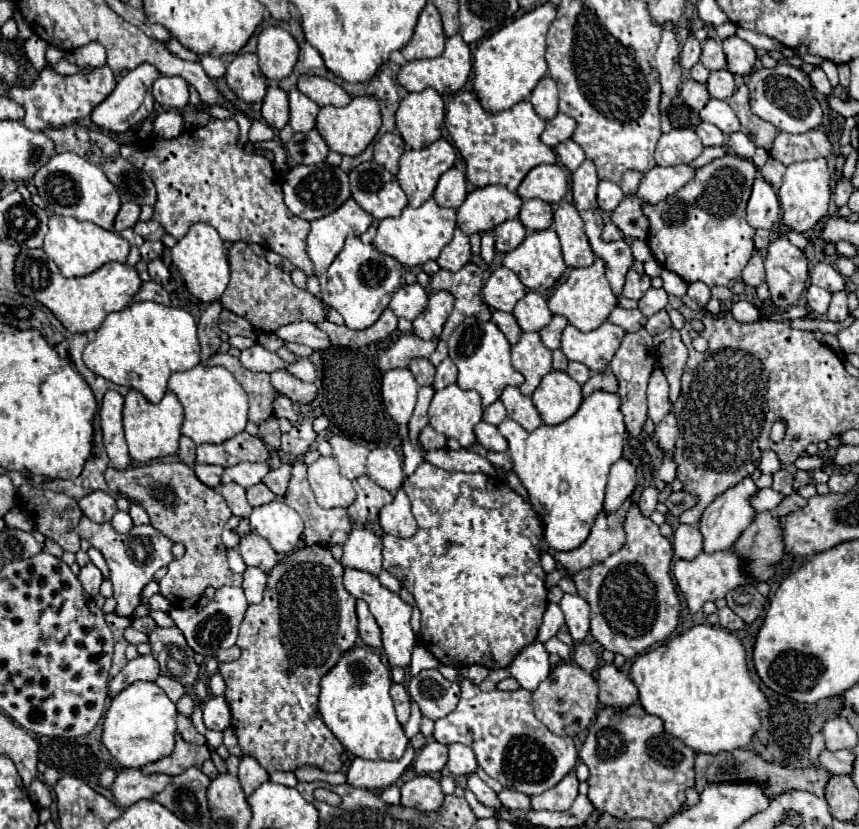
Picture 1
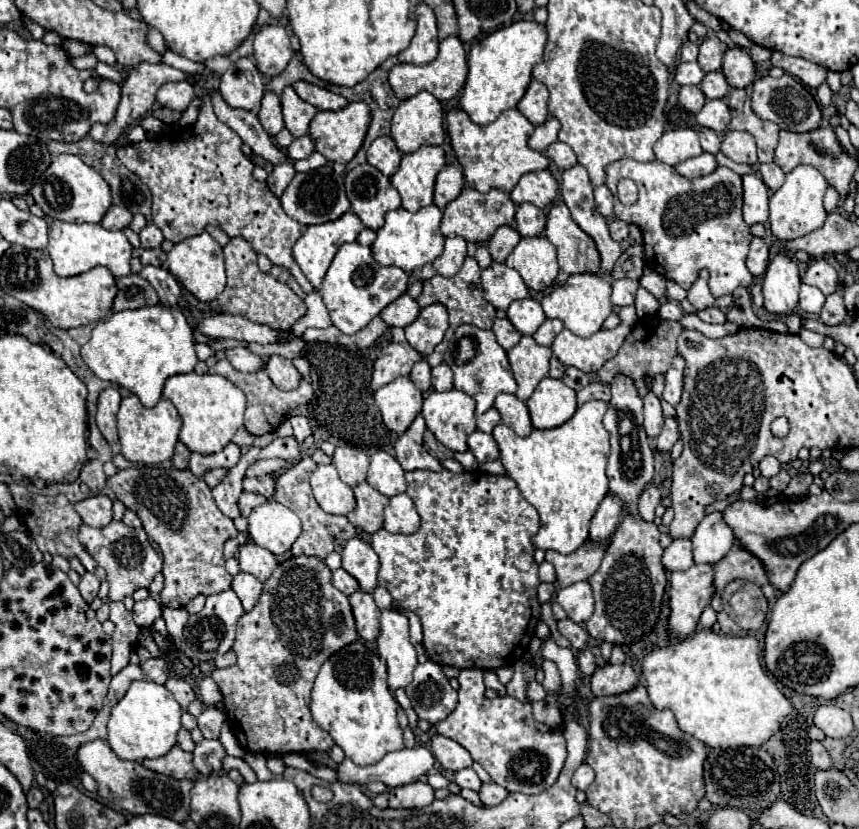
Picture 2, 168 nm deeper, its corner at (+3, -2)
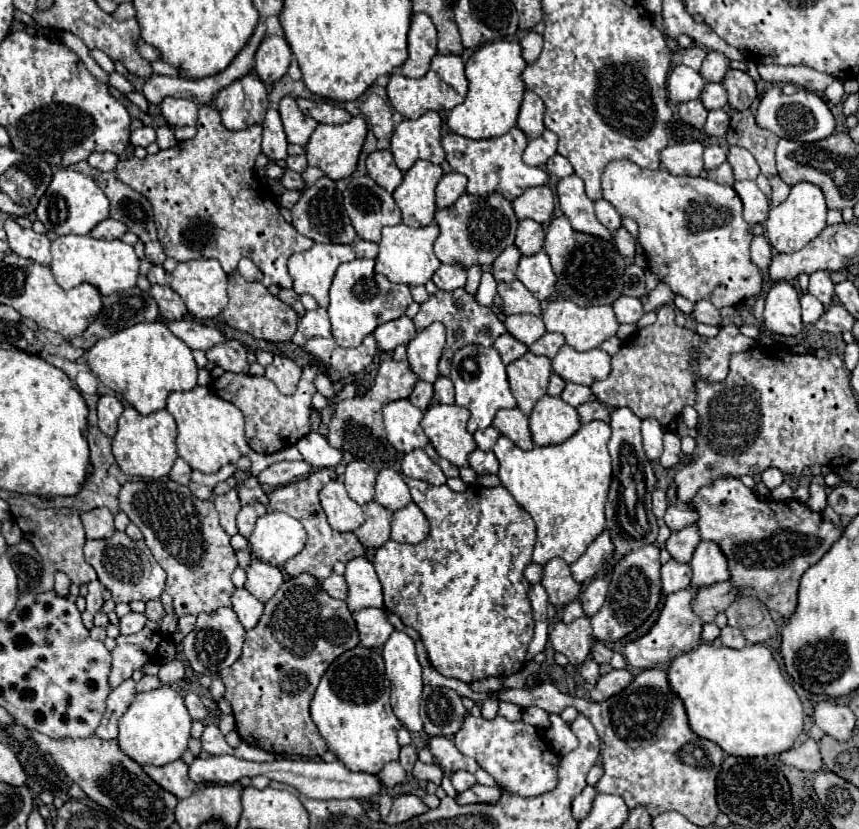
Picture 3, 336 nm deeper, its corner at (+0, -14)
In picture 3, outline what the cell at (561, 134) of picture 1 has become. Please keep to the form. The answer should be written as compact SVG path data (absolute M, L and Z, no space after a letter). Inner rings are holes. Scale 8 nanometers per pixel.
M545 130L539 138L529 140L525 152L523 152L523 162L529 166L543 166L555 152L557 152L559 138L551 130Z

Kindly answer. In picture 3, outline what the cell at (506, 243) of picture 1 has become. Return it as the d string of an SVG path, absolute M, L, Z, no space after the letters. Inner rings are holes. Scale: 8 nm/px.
M507 246L497 260L491 264L491 272L495 276L495 280L503 280L503 282L511 282L515 280L515 270L517 270L517 262L521 258L521 252L517 246Z

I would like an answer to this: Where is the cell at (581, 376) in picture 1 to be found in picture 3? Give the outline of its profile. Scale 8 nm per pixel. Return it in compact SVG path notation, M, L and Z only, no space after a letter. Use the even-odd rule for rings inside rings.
M569 382L569 384L565 386L563 394L561 394L561 400L565 400L567 404L571 404L571 406L577 408L577 406L581 406L581 404L585 404L585 402L595 400L595 396L593 396L593 392L591 392L589 386L581 386L581 384Z

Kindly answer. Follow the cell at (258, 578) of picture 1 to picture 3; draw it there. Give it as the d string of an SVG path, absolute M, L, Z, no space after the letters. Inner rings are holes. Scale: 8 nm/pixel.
M239 588L233 592L233 610L237 612L241 624L245 626L245 630L251 630L255 628L255 624L259 622L261 614L263 614L263 602L257 600L249 590L245 588Z

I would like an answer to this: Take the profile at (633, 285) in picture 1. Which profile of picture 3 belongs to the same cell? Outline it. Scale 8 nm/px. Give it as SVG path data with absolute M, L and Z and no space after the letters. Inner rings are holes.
M619 296L613 302L613 312L619 320L619 324L637 324L643 316L643 304L639 298L633 296Z

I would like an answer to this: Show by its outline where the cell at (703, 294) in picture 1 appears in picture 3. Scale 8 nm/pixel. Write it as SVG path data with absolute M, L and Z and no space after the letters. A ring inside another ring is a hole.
M709 300L695 302L693 316L697 322L703 322L703 324L721 324L721 314Z

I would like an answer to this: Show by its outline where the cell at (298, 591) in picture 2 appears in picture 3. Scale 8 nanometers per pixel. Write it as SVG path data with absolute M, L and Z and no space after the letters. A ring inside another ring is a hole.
M299 574L295 578L285 580L275 592L275 596L265 602L265 612L257 626L247 632L243 654L237 658L235 664L219 672L221 680L225 682L223 698L233 708L235 726L241 740L271 754L289 754L305 758L323 756L327 752L327 744L309 716L309 704L329 664L345 650L351 650L357 644L359 632L343 600L335 600L325 594L325 590L321 590L321 582L311 574Z

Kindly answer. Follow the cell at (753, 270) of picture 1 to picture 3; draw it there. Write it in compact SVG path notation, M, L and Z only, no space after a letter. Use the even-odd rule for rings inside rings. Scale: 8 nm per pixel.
M755 236L753 242L751 242L751 262L761 270L765 272L769 268L769 262L771 262L771 246L767 242L765 236Z

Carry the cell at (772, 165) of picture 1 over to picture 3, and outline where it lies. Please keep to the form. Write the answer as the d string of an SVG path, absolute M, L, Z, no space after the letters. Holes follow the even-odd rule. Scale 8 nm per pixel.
M773 176L771 180L771 188L773 188L773 194L771 194L771 206L779 206L787 196L789 196L789 186L779 178L779 176Z

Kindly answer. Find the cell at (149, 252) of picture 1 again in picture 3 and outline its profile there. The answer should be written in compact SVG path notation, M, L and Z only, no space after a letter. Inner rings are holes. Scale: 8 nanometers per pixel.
M151 266L147 278L151 284L169 284L169 280L171 280L169 272L165 272L163 266Z

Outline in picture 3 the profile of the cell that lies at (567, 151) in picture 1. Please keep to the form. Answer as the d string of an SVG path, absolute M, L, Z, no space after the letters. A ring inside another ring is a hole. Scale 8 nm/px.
M561 154L551 156L551 158L547 160L545 166L547 166L549 174L555 174L557 178L567 178L567 176L573 174L573 166L571 166L571 162L569 162L565 156L561 156Z

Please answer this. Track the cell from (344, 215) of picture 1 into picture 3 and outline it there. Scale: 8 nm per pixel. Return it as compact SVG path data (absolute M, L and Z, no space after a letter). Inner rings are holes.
M313 244L307 252L289 258L289 274L297 294L311 294L319 306L327 308L329 286L339 264L355 258L353 244Z

